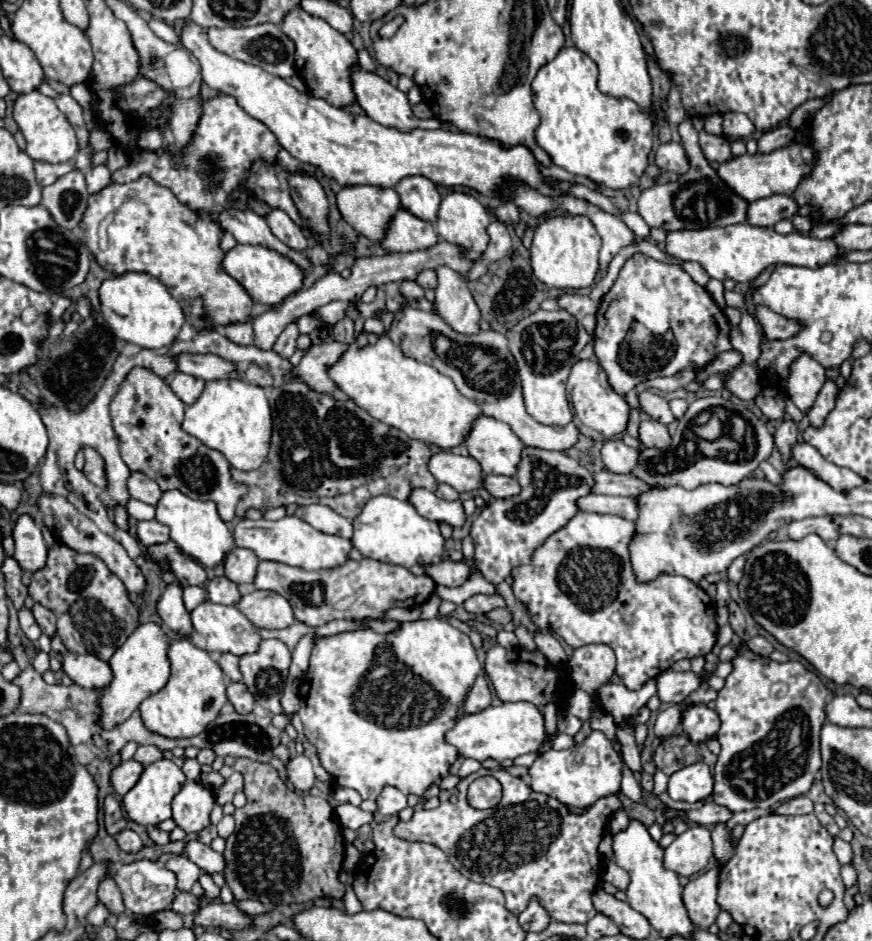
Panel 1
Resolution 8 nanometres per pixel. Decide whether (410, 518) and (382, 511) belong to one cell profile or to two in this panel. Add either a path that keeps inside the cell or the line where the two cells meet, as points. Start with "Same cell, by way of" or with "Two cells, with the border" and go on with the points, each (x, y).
Same cell, by way of (398, 509)

